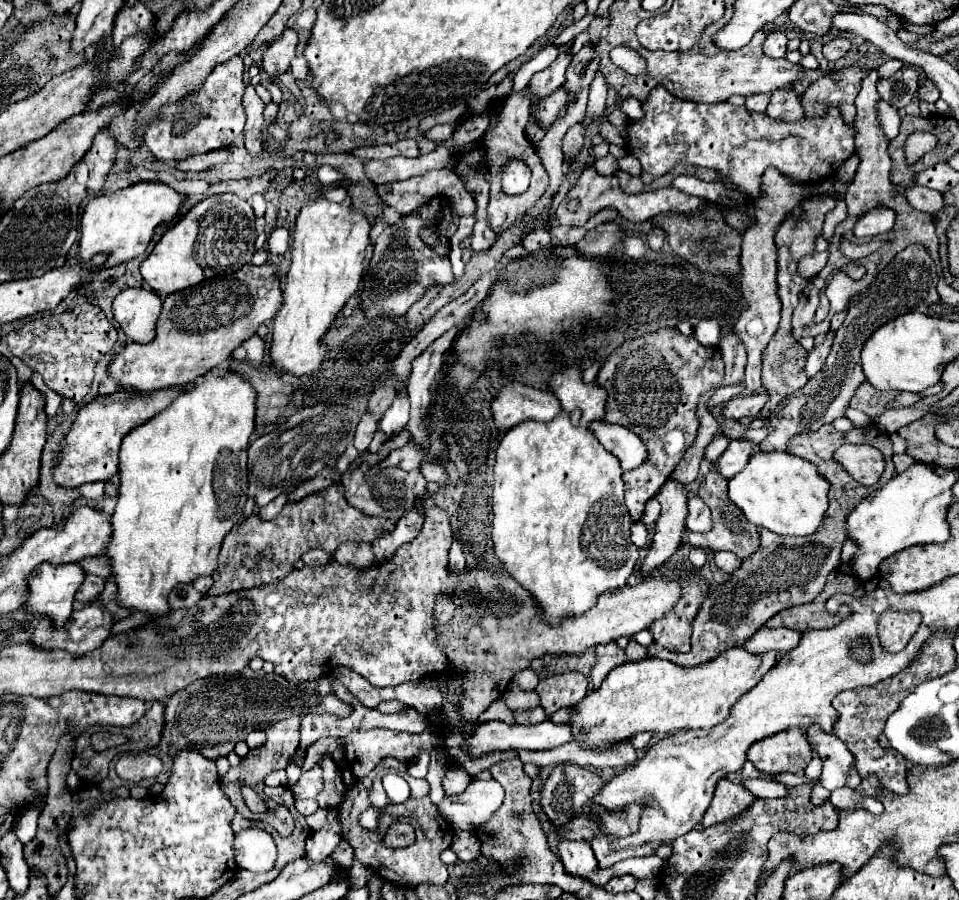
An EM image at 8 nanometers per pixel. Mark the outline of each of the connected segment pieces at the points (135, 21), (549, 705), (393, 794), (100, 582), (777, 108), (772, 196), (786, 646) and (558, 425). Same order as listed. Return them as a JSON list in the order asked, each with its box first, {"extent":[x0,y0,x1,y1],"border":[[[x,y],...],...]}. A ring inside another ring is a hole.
[{"extent":[112,3,154,47],"border":[[[144,3],[122,7],[114,19],[114,29],[112,29],[114,47],[118,47],[126,35],[134,35],[138,31],[150,31],[152,25],[154,25],[154,15],[146,9]]]},{"extent":[536,671,588,715],"border":[[[578,671],[552,675],[538,683],[536,693],[540,695],[540,705],[546,715],[552,715],[562,707],[580,703],[588,693],[588,679]]]},{"extent":[382,773,410,805],"border":[[[386,773],[382,777],[382,783],[384,783],[386,795],[388,795],[388,805],[398,805],[398,803],[404,803],[410,799],[410,787],[400,775]]]},{"extent":[76,573,104,603],"border":[[[86,573],[86,575],[84,575],[84,583],[80,585],[80,591],[76,593],[76,601],[86,603],[88,599],[98,597],[98,595],[102,593],[102,589],[104,589],[104,579]]]},{"extent":[766,89,804,121],"border":[[[780,89],[770,95],[770,103],[766,113],[772,119],[784,119],[784,121],[796,121],[804,115],[800,97],[792,89]]]},{"extent":[734,169,810,391],"border":[[[766,169],[766,173],[762,175],[762,189],[766,191],[766,195],[754,201],[756,223],[742,237],[740,289],[742,289],[742,295],[748,303],[748,307],[744,309],[744,313],[740,315],[740,319],[734,327],[734,333],[742,339],[742,343],[746,345],[746,351],[748,351],[748,365],[746,365],[746,379],[744,379],[748,391],[762,389],[762,381],[760,381],[762,351],[768,345],[768,341],[772,339],[772,335],[776,333],[778,321],[780,321],[780,299],[776,293],[776,289],[778,289],[778,285],[776,285],[776,245],[774,245],[776,227],[780,227],[780,223],[784,221],[784,215],[788,215],[788,211],[792,211],[792,207],[796,207],[802,199],[806,199],[810,195],[810,185],[792,183],[790,179],[782,177],[782,173],[776,169]]]},{"extent":[744,627,798,653],"border":[[[762,627],[752,639],[744,643],[744,649],[750,653],[788,653],[798,645],[798,631],[792,629],[766,629]]]},{"extent":[492,367,638,623],"border":[[[576,367],[556,371],[550,377],[548,387],[562,405],[560,415],[548,423],[520,423],[512,427],[498,445],[492,493],[492,539],[496,557],[504,563],[506,573],[536,597],[544,619],[560,623],[560,619],[568,615],[578,617],[588,611],[604,591],[624,587],[628,577],[634,573],[638,547],[630,541],[632,519],[624,505],[620,463],[590,431],[592,421],[604,421],[608,393],[604,393],[604,389],[594,381],[584,383],[582,373]],[[574,409],[582,413],[578,425],[570,421],[570,413]]]}]

